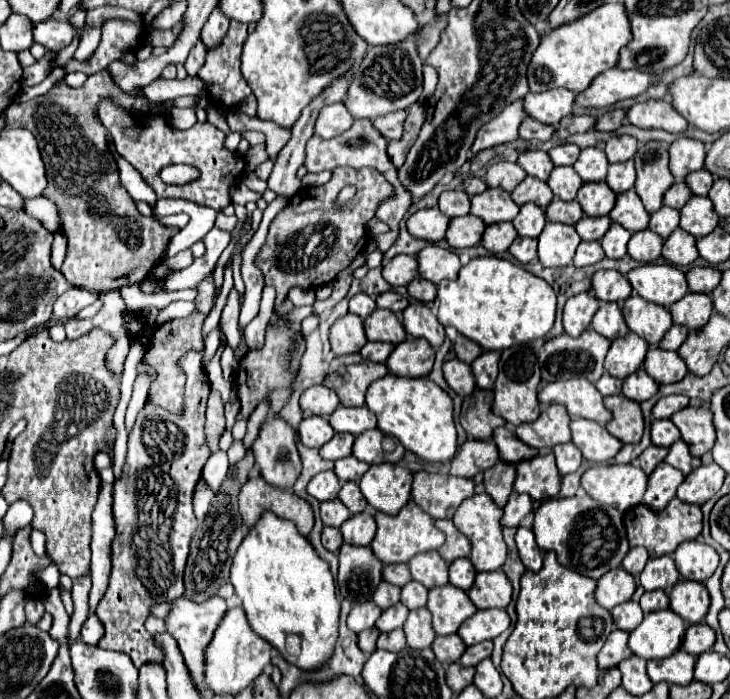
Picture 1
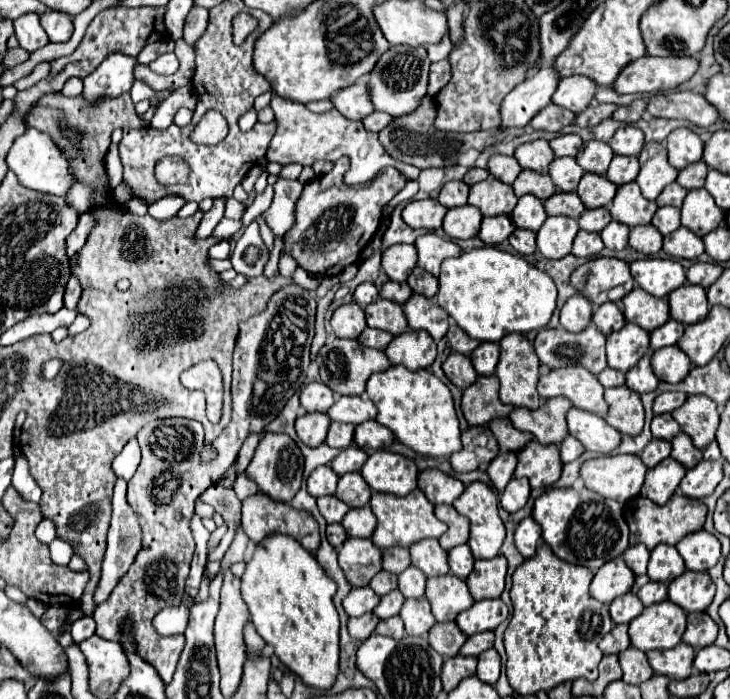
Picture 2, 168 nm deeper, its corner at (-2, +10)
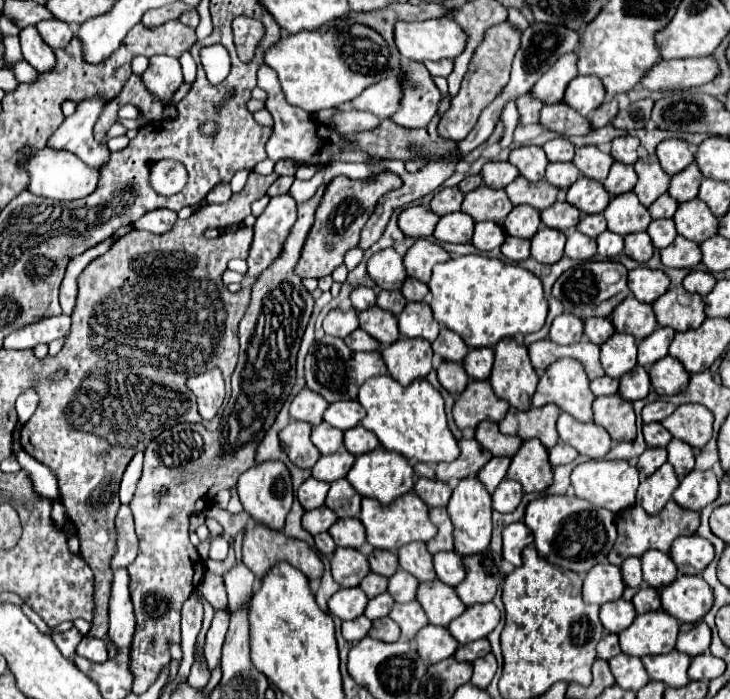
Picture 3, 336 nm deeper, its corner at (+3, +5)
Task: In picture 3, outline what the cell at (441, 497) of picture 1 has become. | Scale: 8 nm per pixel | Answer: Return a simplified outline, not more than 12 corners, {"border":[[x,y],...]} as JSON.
{"border":[[419,477],[413,491],[427,507],[445,507],[447,483]]}

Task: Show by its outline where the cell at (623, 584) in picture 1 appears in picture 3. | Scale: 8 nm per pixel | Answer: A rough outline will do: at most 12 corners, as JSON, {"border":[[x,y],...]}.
{"border":[[611,563],[593,567],[583,579],[585,603],[621,599],[621,569]]}

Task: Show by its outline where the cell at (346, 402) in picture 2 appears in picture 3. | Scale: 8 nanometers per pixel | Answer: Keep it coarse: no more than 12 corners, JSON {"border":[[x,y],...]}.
{"border":[[335,401],[323,419],[341,431],[365,417],[359,401]]}

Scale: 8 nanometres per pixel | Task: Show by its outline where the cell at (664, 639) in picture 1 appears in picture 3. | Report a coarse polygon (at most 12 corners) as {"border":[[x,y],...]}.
{"border":[[665,611],[637,615],[621,631],[623,653],[675,649],[679,621]]}

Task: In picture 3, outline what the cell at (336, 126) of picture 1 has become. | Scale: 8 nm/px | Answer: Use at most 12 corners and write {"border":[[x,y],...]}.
{"border":[[399,77],[369,85],[349,105],[387,119],[399,107]]}

